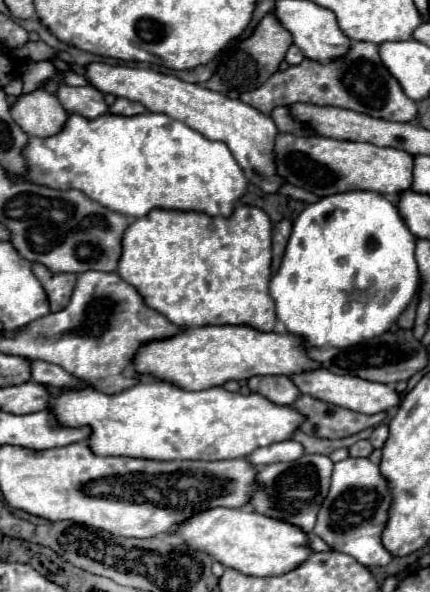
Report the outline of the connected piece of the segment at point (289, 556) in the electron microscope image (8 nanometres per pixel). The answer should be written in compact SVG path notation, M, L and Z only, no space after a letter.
M250 504L241 508L213 508L195 514L189 522L179 526L177 536L185 538L193 550L205 550L223 566L251 576L287 574L313 554L309 548L309 534L305 530L289 522L258 514Z

